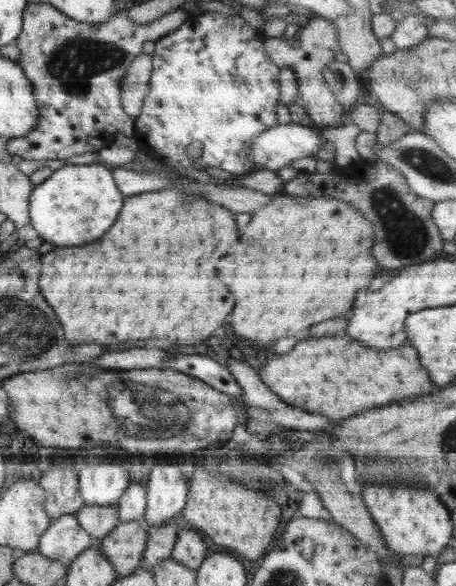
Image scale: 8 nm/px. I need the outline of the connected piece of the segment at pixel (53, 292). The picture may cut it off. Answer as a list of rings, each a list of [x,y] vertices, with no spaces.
[[[151,191],[125,199],[117,223],[99,241],[85,247],[63,247],[41,259],[41,293],[55,309],[71,345],[97,343],[115,347],[115,343],[143,343],[143,339],[155,337],[193,345],[211,337],[233,311],[235,299],[219,283],[215,261],[239,241],[237,225],[227,209],[191,201],[175,191]]]

